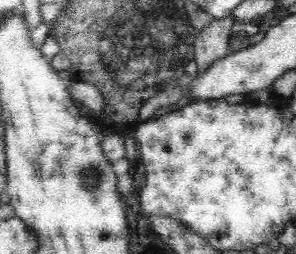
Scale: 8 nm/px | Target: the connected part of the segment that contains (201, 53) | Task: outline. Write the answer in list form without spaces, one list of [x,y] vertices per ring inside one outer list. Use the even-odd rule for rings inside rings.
[[[234,16],[214,19],[195,36],[196,42],[194,60],[201,75],[215,60],[229,54],[229,41],[233,36]]]

